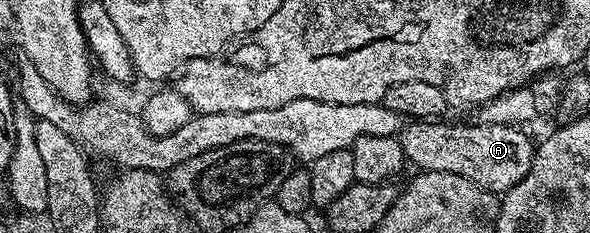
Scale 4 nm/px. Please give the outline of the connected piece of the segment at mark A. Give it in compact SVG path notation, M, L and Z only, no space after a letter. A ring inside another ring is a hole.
M413 120L402 129L399 141L403 148L403 156L410 167L424 172L451 172L455 176L463 176L463 180L471 180L479 188L498 196L504 196L527 172L533 163L535 149L534 139L524 134L524 129L507 124L491 124L490 122L474 121L474 126L452 126L449 120Z

